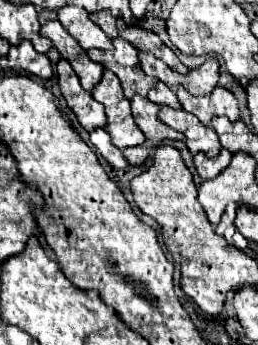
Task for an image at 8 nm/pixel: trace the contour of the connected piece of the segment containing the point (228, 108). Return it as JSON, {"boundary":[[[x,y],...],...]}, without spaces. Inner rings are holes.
{"boundary":[[[178,87],[176,95],[182,103],[182,109],[196,115],[200,119],[200,123],[204,123],[208,127],[210,127],[214,115],[226,115],[230,121],[238,121],[238,117],[240,117],[240,109],[238,109],[238,101],[234,97],[234,93],[230,93],[224,87],[216,87],[210,95],[204,95],[204,97],[190,95],[184,87]]]}

